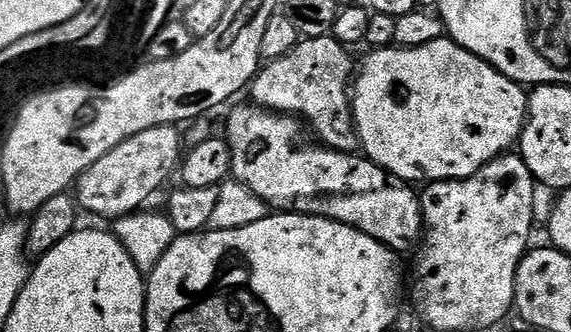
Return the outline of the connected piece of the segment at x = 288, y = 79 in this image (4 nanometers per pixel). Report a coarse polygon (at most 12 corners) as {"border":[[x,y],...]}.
{"border":[[331,35],[301,39],[250,86],[261,109],[308,120],[355,154],[354,61]]}

